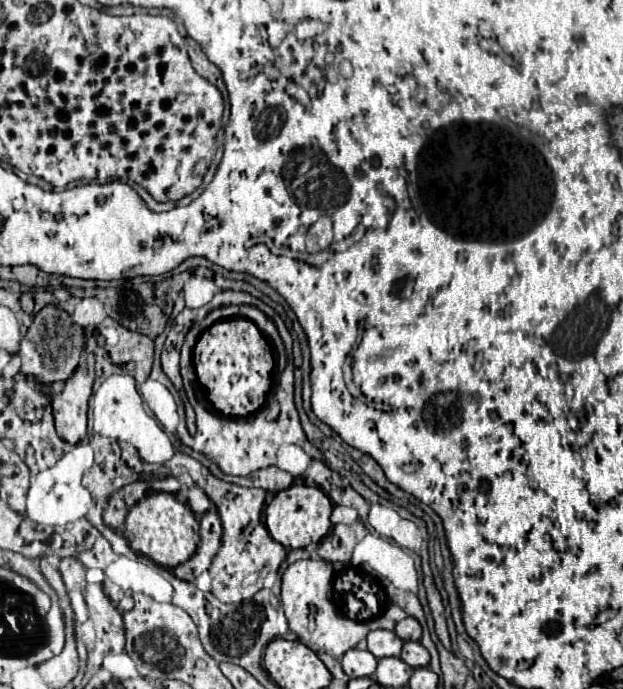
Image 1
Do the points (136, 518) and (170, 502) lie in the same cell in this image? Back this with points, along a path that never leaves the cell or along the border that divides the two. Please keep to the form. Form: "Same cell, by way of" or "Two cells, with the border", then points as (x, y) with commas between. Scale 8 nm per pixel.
Same cell, by way of (154, 514)

